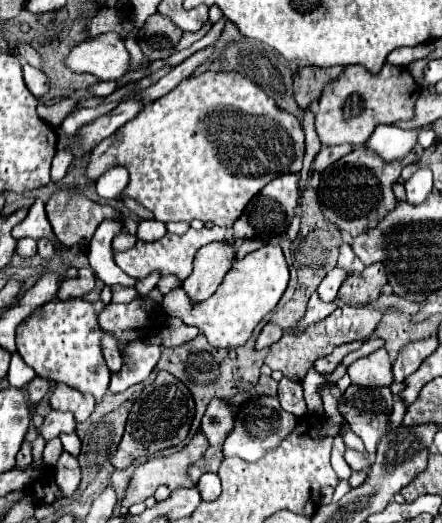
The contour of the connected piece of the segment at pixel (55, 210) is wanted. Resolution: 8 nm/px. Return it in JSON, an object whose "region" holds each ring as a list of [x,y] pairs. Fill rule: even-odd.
{"region":[[[59,187],[51,199],[47,201],[47,217],[51,221],[51,227],[57,235],[57,239],[65,245],[65,247],[74,247],[79,245],[81,241],[85,241],[85,250],[89,246],[89,241],[93,236],[97,226],[99,226],[105,219],[119,219],[118,212],[109,207],[109,205],[99,205],[95,201],[89,201],[77,187]]]}

